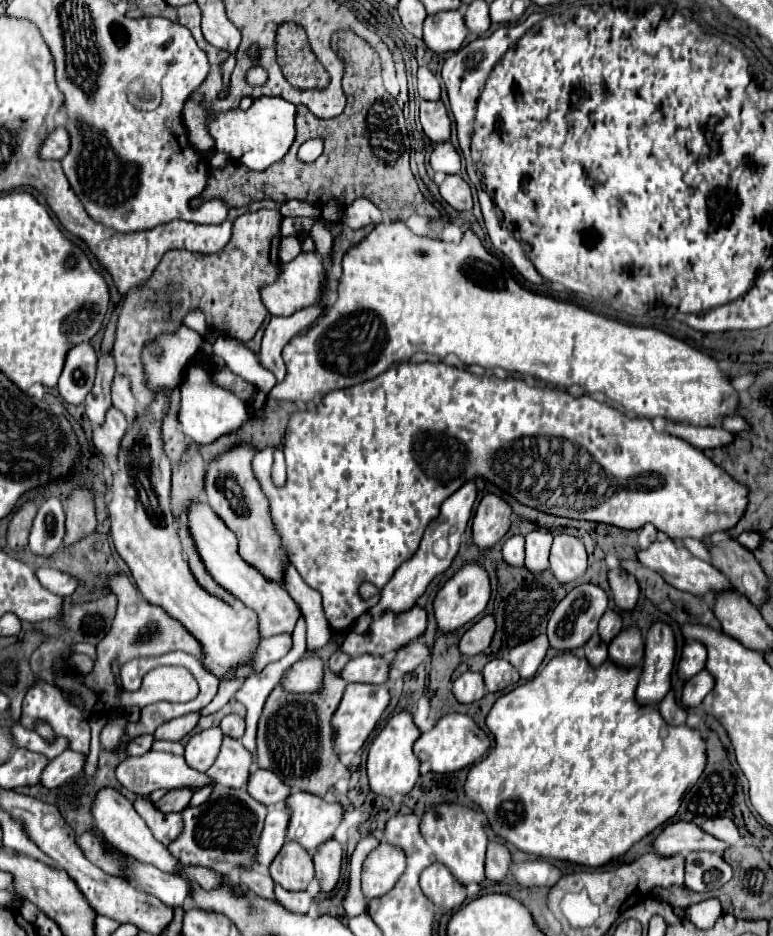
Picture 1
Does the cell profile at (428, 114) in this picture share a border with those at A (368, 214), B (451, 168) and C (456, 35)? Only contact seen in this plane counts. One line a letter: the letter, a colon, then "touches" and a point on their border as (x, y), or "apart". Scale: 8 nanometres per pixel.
A: apart
B: touches (440, 143)
C: apart

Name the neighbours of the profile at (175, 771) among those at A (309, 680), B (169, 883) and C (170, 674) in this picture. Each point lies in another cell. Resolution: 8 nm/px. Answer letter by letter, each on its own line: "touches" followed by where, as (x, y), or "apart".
A: apart
B: apart
C: apart

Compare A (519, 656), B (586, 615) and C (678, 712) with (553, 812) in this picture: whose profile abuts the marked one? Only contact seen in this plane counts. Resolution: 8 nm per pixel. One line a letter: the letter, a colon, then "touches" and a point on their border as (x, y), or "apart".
A: touches (530, 678)
B: touches (568, 651)
C: touches (666, 720)

